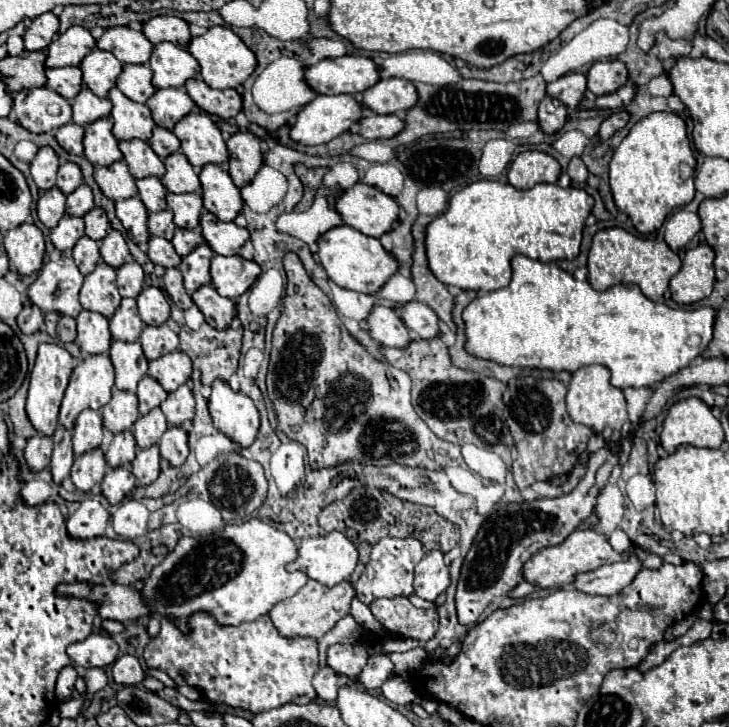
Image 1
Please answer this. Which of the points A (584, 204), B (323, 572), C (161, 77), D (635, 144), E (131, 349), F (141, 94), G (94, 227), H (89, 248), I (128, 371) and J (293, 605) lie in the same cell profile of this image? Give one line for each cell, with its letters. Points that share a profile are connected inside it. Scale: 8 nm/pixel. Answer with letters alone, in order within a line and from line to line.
A
B
C
D
E I
F
G
H
J

